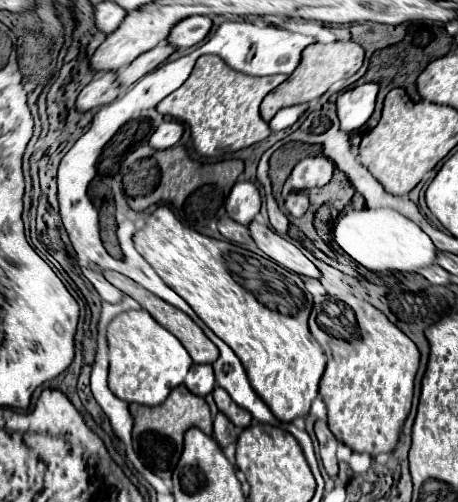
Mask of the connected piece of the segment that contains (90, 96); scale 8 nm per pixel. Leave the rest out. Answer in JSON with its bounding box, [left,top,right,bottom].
[76,71,120,111]

